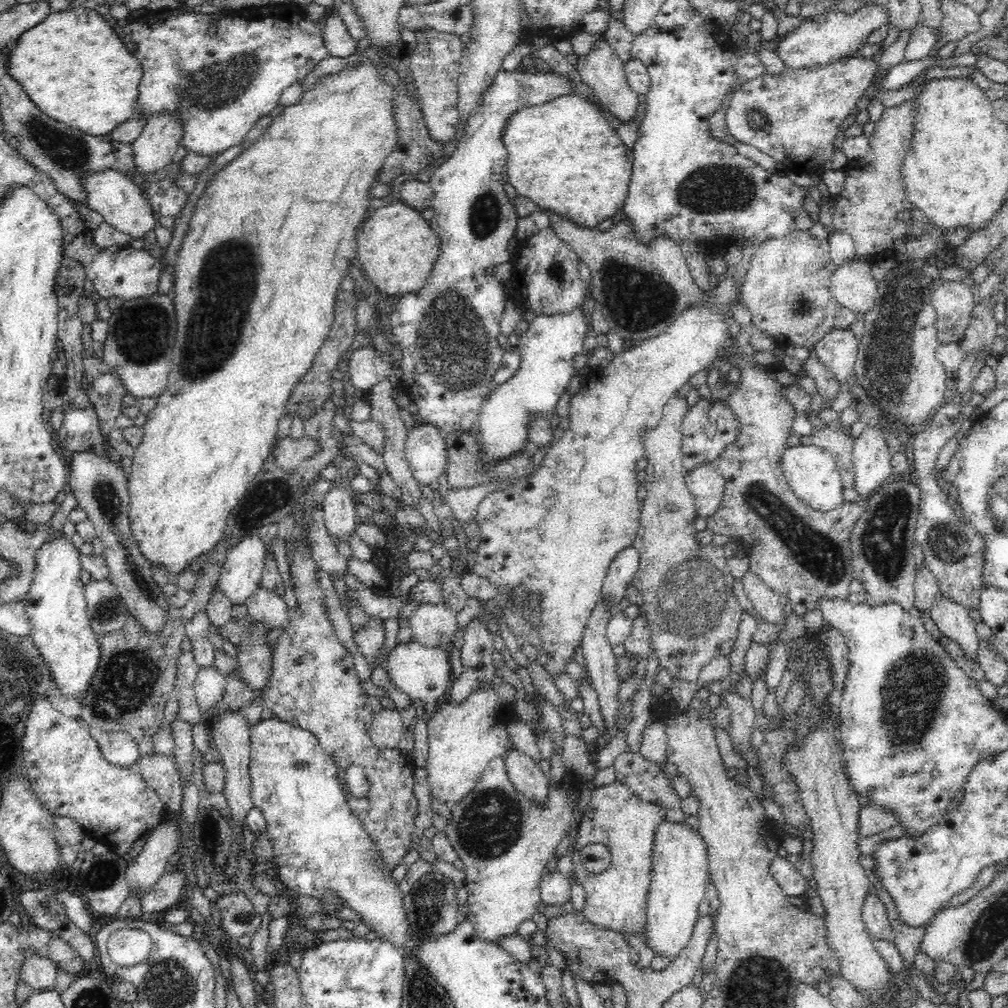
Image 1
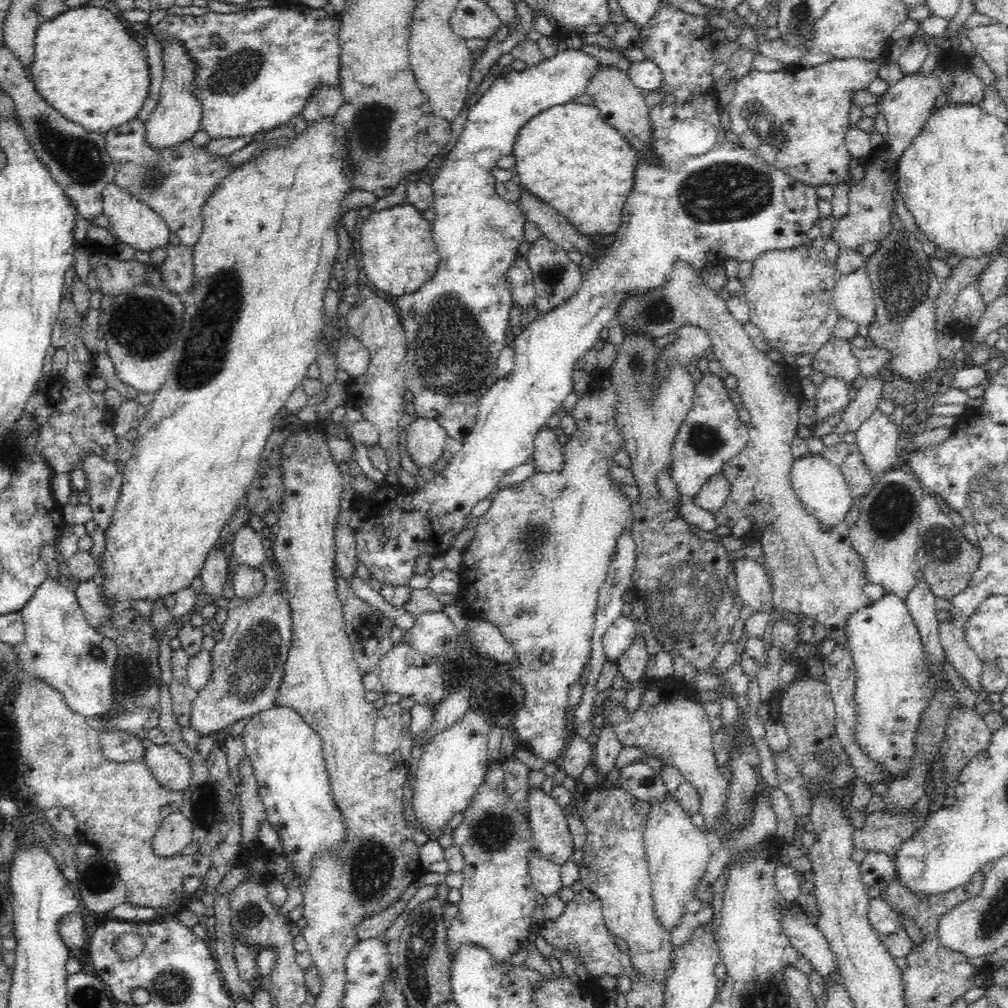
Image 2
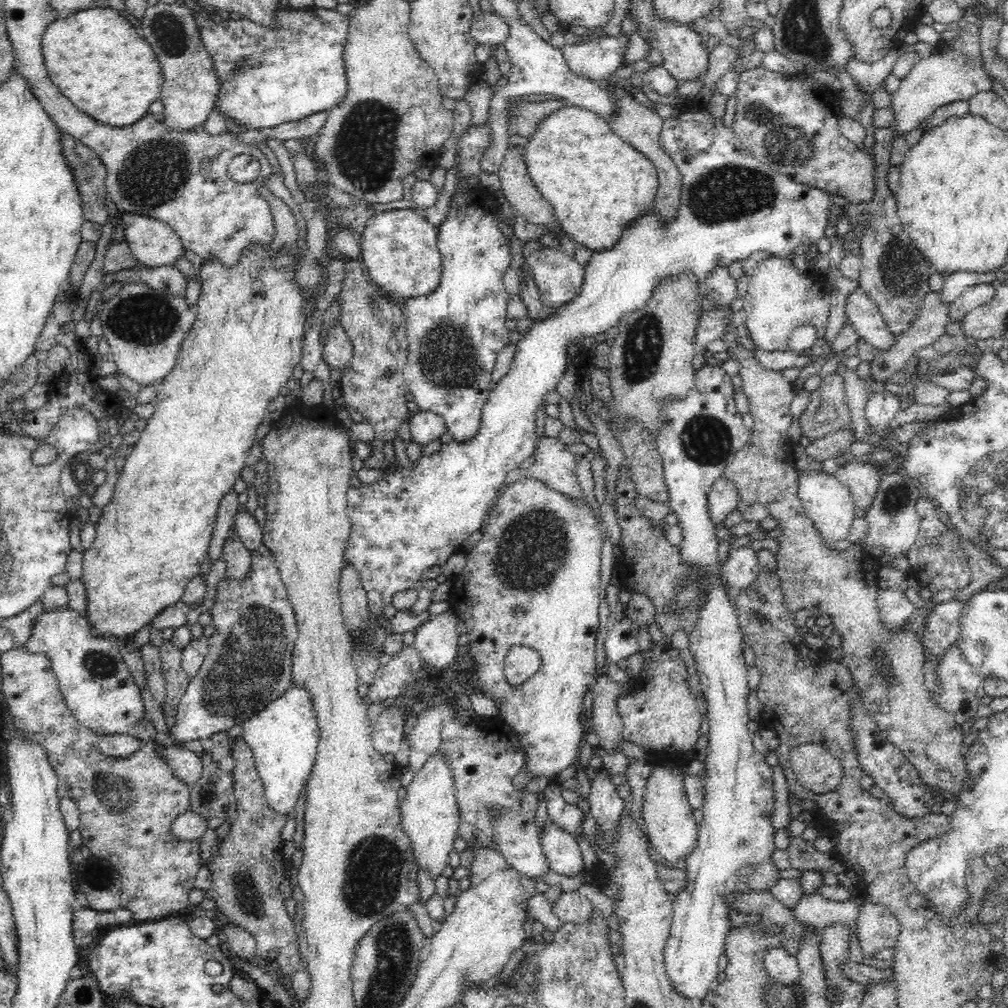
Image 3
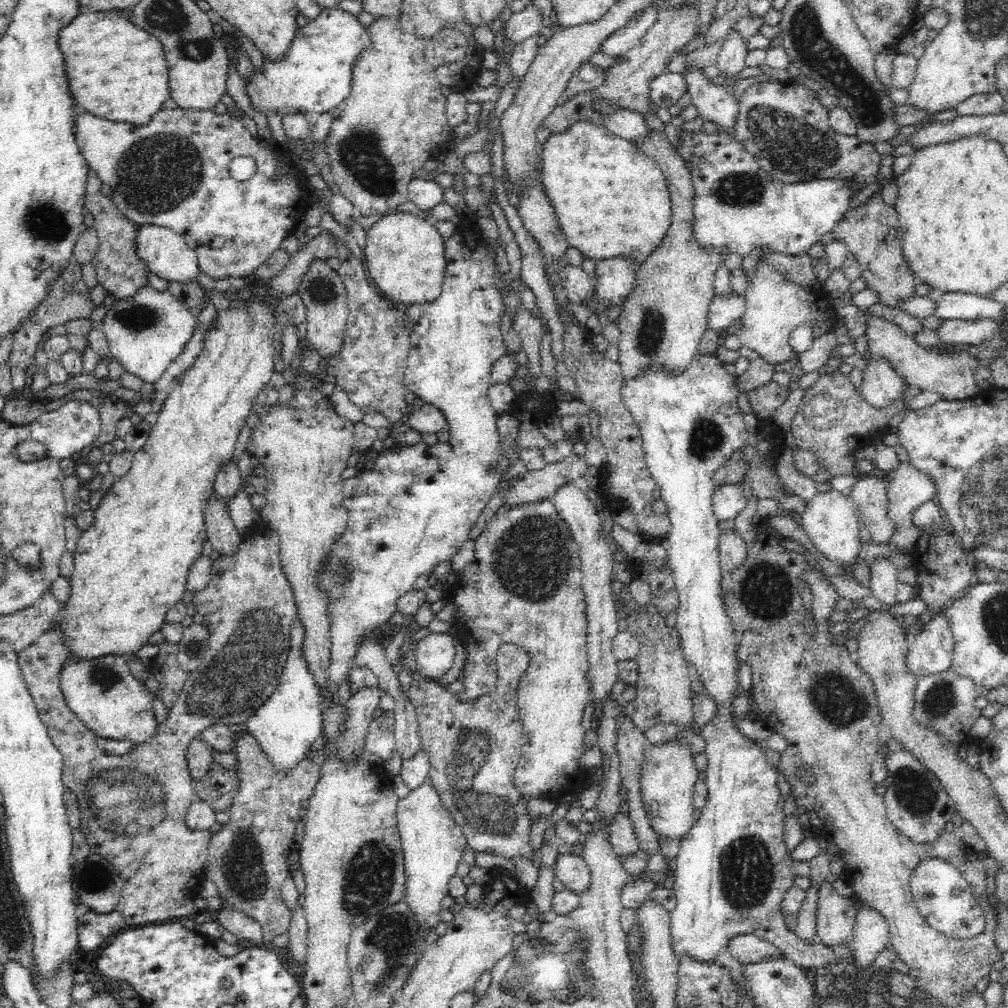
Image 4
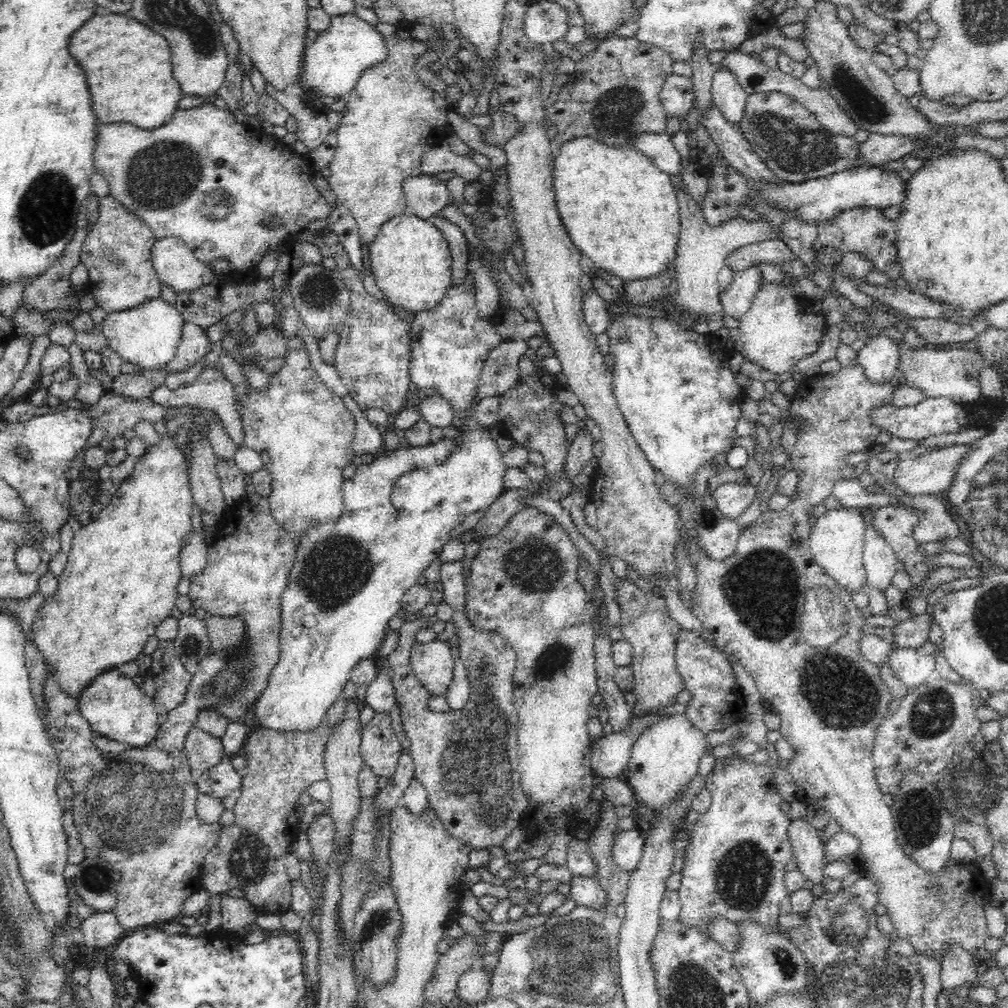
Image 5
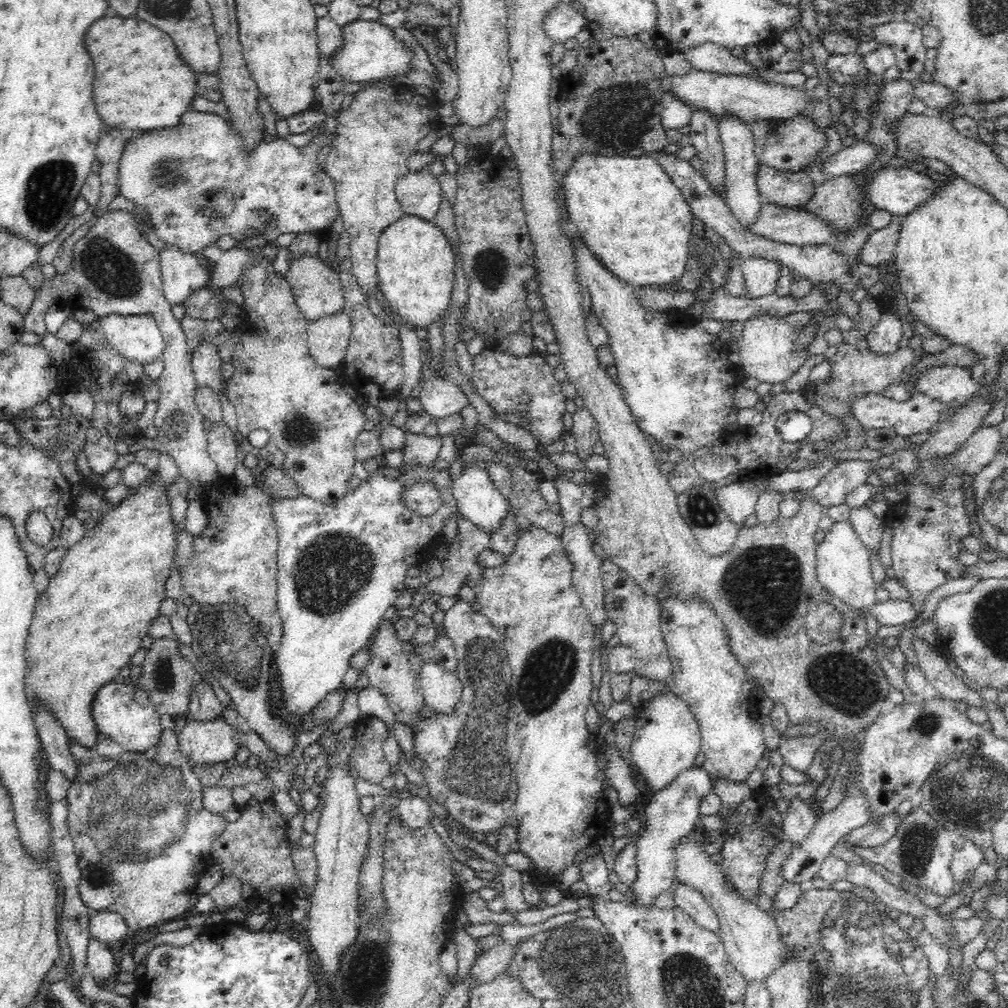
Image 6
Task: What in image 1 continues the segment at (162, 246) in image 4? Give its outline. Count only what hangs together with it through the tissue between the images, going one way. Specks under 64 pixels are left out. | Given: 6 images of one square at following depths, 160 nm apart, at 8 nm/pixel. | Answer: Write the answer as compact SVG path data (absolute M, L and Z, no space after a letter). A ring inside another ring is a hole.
M116 169L94 171L81 176L81 185L85 192L83 202L90 210L96 210L102 214L104 220L116 230L134 240L144 238L154 228L155 211L150 202L126 177L122 177Z

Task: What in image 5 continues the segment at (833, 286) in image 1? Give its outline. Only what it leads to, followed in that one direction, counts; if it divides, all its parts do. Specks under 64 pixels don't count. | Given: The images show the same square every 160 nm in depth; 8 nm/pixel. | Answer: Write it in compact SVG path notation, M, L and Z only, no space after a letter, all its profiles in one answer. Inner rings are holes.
M904 339L899 346L899 368L906 378L906 384L924 392L925 397L944 397L956 404L971 403L979 400L982 391L979 385L979 374L987 369L984 359L978 351L969 349L950 348L949 350L930 349L920 347L909 348Z

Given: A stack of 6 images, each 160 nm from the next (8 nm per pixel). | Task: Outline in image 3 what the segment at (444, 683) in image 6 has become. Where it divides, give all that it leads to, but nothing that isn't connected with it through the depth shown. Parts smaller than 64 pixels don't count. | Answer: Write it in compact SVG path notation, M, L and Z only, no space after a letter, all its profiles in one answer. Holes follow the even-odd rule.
M452 610L431 615L426 624L416 629L412 646L426 664L440 670L446 669L458 654L460 626L459 618Z

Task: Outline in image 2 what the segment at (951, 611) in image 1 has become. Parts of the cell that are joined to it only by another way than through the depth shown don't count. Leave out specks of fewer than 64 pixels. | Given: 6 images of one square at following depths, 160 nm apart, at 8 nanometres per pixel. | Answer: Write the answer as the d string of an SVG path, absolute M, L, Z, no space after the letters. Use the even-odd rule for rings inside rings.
M946 619L940 623L940 641L945 656L960 676L968 682L972 691L976 692L978 701L982 700L979 693L982 690L980 677L983 662L976 656L975 651L968 645L965 638L965 629Z

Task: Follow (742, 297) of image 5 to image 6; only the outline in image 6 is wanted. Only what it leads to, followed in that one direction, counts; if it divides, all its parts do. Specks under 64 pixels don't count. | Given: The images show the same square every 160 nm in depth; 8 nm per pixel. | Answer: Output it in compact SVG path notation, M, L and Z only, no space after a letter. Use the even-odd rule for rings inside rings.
M762 255L742 258L738 268L743 272L746 297L750 299L766 298L774 293L776 281L780 276L779 259Z

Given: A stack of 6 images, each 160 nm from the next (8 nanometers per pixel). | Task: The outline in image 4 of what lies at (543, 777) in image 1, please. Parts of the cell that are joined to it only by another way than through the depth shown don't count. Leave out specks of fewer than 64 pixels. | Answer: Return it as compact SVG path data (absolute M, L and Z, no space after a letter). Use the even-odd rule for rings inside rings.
M558 853L553 871L555 878L563 883L564 888L577 896L590 889L591 872L582 856Z

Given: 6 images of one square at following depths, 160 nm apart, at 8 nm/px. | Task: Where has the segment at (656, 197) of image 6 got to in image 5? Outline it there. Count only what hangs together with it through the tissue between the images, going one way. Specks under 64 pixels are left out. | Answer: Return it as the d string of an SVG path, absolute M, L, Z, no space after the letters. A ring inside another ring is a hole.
M578 137L572 140L571 143L566 142L560 148L560 154L555 156L553 168L553 185L555 190L555 201L559 212L559 217L564 223L565 229L575 243L575 248L586 258L590 258L594 262L594 267L598 271L606 271L613 275L619 276L624 281L642 280L652 278L660 272L664 272L667 266L676 258L676 247L679 244L680 230L680 215L679 201L675 194L675 187L670 181L670 175L658 169L651 159L648 159L640 150L632 149L617 149L614 146L604 146L600 142L593 140L590 137Z

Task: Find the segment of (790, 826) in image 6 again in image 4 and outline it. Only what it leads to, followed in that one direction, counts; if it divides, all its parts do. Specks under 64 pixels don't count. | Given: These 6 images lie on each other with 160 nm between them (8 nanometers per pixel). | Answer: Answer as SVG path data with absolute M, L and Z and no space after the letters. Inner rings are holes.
M830 878L818 888L817 905L817 942L828 946L829 943L841 943L852 936L857 915L855 903L837 893Z

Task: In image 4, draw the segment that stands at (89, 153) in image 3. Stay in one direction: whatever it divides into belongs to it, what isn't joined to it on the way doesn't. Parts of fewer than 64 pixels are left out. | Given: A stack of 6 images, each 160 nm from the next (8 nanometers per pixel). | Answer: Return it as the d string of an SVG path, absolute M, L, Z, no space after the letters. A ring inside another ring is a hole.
M90 167L85 190L85 208L94 218L93 227L96 229L99 238L97 253L92 256L90 263L96 268L98 282L106 290L110 290L114 294L114 298L120 302L120 300L134 298L140 290L150 286L146 278L150 270L138 255L138 245L136 242L138 242L138 234L140 234L140 225L132 222L115 205L113 199L109 199L100 191L102 183L96 171Z

